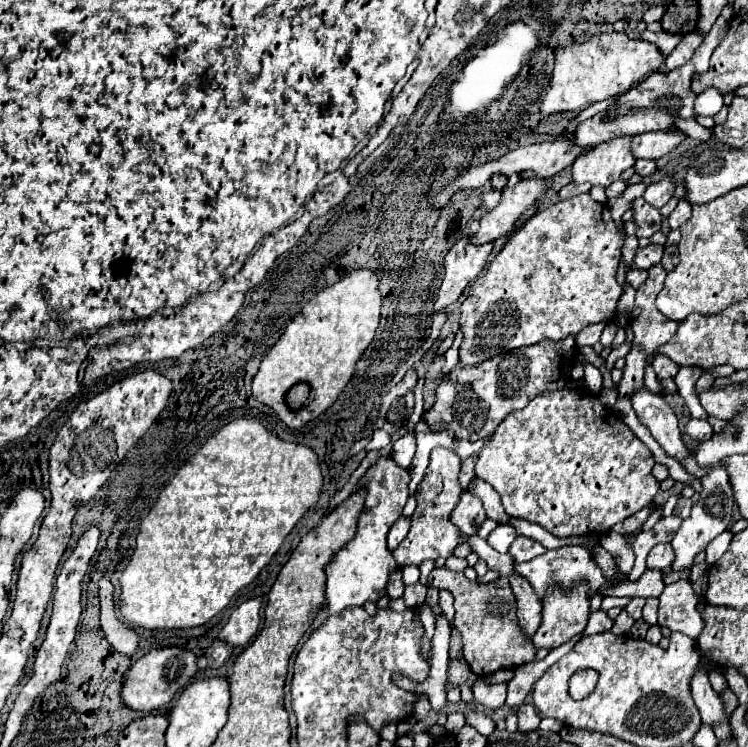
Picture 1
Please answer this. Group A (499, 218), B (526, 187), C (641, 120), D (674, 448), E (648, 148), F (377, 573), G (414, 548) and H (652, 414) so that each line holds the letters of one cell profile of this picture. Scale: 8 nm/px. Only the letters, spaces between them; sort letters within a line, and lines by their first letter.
A B
C
D H
E
F
G

